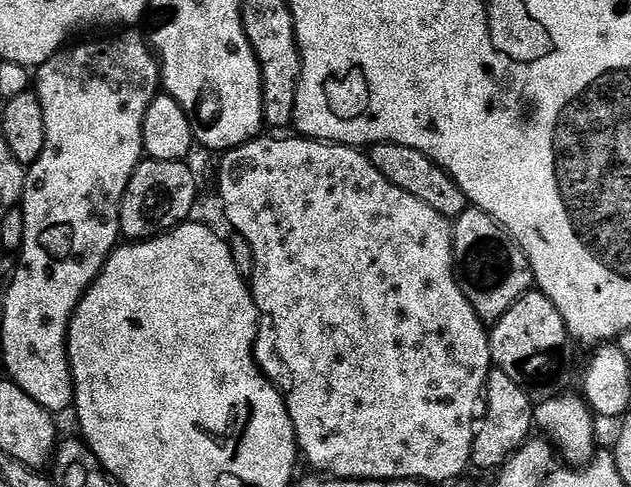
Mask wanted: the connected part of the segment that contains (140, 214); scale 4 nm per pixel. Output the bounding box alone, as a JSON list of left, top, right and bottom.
[120,160,198,240]

